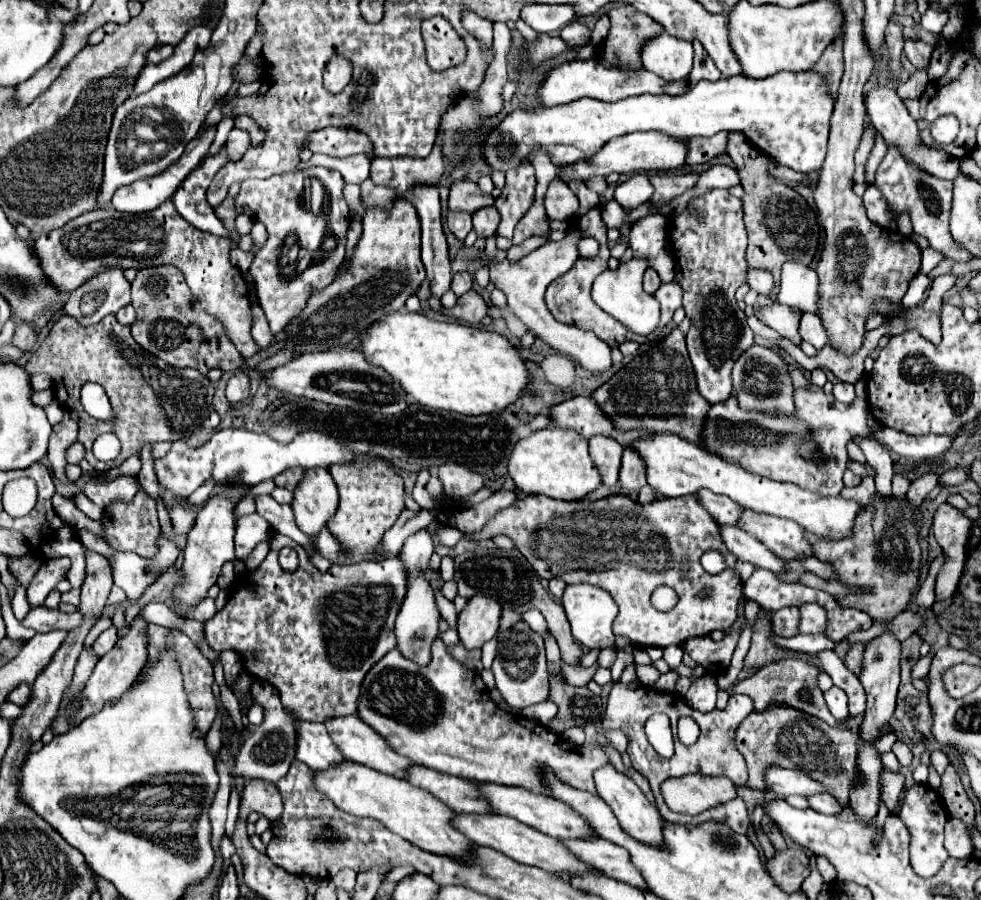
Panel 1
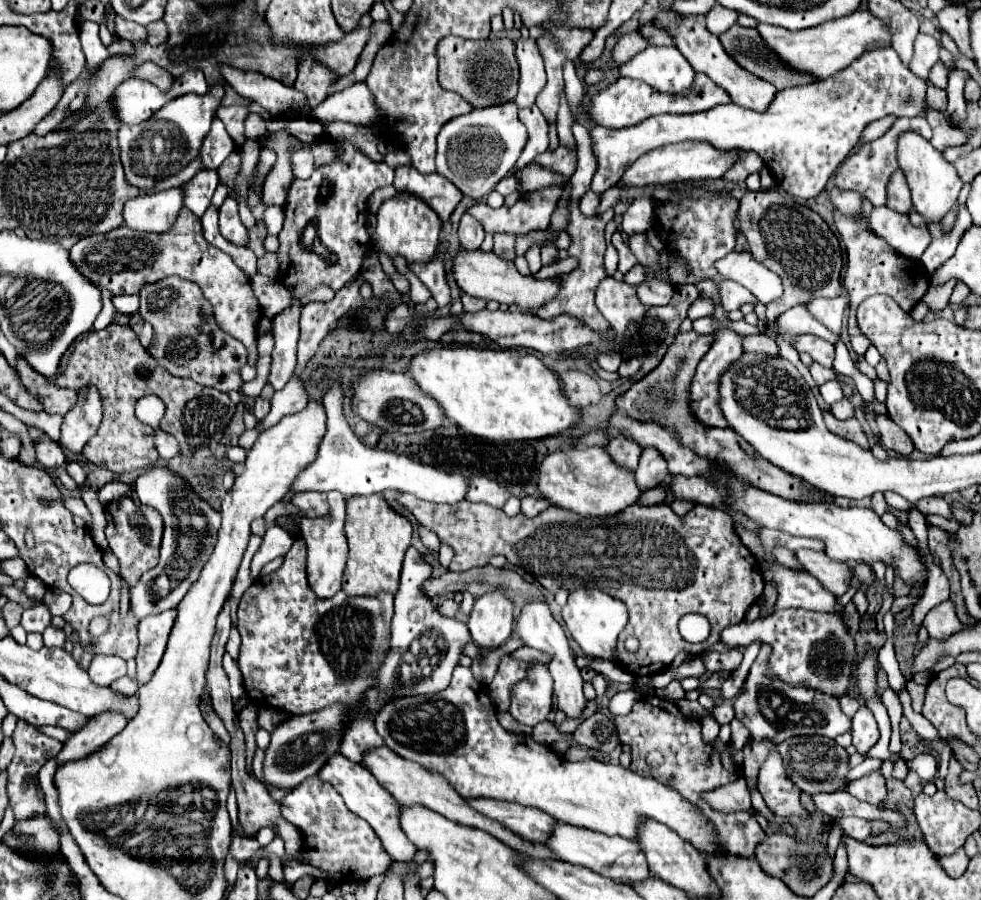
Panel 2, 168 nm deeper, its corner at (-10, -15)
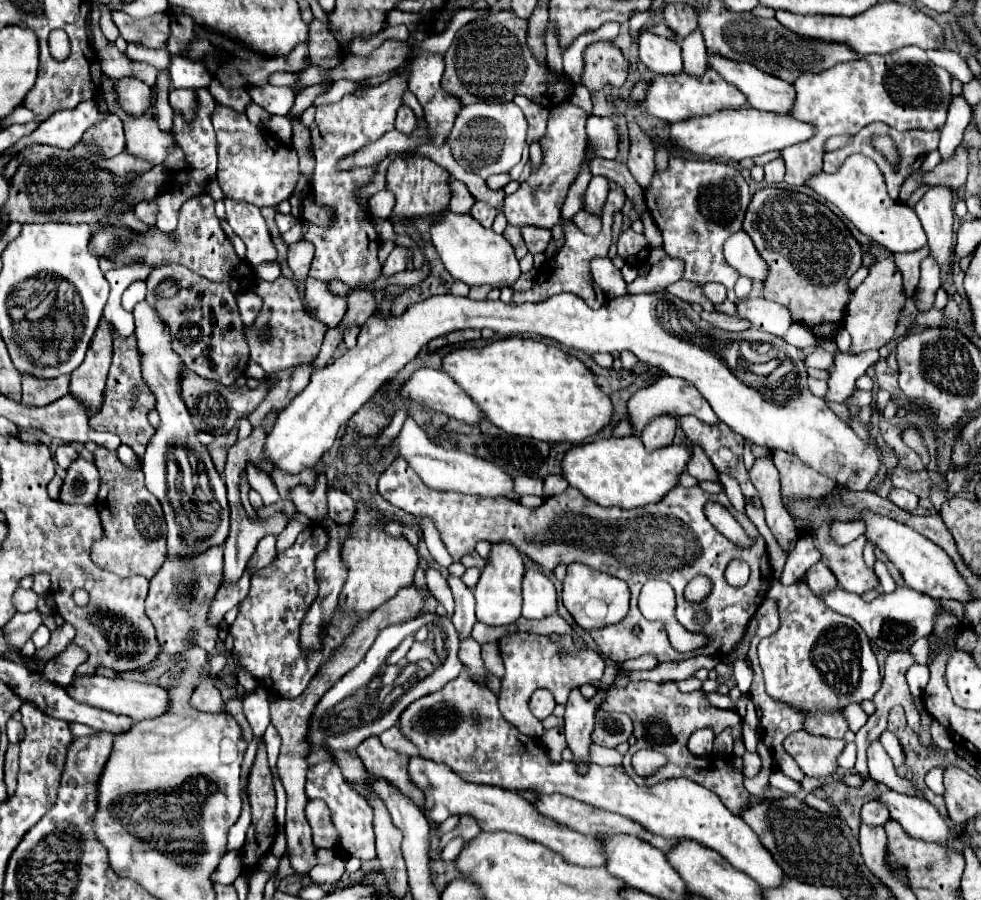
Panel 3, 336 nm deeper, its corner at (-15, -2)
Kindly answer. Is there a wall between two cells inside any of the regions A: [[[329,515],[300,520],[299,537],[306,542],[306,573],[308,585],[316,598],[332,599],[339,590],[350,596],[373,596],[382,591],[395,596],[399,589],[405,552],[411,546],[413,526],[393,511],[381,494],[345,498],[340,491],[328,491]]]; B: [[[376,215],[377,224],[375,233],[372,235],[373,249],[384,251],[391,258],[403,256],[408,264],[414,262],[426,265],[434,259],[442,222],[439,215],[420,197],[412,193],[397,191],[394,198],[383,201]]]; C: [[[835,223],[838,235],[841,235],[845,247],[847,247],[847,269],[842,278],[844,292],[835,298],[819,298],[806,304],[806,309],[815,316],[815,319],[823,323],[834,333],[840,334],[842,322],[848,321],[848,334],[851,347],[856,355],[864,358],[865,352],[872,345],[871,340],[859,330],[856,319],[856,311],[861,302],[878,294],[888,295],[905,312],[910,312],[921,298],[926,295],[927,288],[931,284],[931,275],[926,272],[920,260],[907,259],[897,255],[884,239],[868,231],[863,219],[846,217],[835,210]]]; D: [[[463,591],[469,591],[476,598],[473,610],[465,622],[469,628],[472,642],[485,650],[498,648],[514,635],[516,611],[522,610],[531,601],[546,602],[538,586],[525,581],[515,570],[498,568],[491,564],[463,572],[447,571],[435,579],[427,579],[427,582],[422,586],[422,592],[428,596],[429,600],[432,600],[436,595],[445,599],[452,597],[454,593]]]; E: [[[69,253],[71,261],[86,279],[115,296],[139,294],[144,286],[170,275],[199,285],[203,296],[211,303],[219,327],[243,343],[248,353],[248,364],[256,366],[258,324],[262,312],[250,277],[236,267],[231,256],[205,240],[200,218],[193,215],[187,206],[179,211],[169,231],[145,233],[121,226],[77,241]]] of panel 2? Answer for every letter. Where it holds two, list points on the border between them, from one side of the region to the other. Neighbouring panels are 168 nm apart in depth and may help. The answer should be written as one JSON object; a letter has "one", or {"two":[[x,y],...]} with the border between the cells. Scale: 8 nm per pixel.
{"A":{"two":[[346,498],[343,531],[347,544],[347,559],[341,577],[342,589]]},"B":"one","C":{"two":[[844,292],[847,293],[849,299],[846,318]]},"D":{"two":[[476,598],[491,590],[499,589],[516,610]]},"E":"one"}

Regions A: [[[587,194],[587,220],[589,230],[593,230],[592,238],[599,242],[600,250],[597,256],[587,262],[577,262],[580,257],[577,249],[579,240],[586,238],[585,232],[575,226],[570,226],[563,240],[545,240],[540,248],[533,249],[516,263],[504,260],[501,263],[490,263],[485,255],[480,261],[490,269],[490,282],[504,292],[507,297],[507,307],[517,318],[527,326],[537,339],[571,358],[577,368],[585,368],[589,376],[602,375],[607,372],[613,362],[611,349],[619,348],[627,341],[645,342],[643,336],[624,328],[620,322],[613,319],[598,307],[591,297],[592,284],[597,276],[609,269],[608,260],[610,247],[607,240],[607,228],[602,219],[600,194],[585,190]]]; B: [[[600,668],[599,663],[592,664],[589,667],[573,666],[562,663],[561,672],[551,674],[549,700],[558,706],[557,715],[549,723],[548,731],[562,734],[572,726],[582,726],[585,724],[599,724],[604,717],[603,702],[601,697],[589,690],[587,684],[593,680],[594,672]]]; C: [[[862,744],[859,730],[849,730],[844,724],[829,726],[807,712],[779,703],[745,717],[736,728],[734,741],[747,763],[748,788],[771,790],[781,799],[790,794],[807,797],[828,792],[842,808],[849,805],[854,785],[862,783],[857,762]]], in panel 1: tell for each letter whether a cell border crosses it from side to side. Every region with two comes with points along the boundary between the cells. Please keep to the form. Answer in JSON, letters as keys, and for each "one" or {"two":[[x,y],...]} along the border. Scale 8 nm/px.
{"A":{"two":[[577,262],[545,289],[544,304],[557,320],[592,331],[611,348]]},"B":{"two":[[561,670],[569,683],[578,686],[586,685]]},"C":{"two":[[767,789],[763,771],[770,764],[778,764],[802,771],[818,781],[827,791]]}}

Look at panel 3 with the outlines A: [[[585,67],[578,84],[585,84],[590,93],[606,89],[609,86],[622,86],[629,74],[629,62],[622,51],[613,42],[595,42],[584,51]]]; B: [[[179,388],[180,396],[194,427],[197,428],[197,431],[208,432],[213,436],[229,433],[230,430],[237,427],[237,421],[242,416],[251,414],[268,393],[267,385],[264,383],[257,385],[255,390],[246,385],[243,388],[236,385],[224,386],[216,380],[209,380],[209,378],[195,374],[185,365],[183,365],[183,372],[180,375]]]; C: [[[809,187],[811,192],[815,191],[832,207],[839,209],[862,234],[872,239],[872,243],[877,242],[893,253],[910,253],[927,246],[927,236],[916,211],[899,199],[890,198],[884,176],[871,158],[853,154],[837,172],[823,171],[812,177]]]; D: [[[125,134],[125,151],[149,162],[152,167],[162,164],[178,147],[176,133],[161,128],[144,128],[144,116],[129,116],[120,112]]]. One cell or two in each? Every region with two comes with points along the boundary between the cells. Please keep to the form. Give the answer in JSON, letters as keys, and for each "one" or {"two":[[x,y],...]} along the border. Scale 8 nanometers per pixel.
{"A":"one","B":"one","C":"one","D":"one"}

